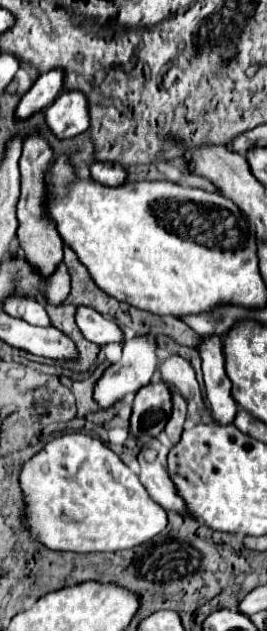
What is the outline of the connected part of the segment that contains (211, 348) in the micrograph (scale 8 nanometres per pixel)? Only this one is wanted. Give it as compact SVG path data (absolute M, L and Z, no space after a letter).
M214 335L202 337L198 345L198 353L202 359L204 371L204 385L208 393L208 401L212 407L212 415L218 423L228 425L236 415L236 403L230 395L230 379L224 369L224 355L222 355L222 339Z

